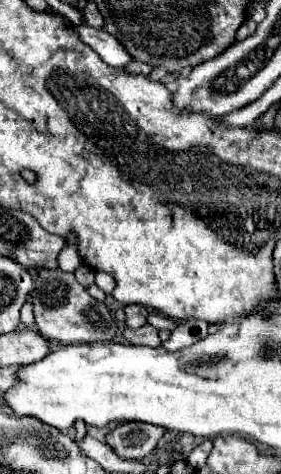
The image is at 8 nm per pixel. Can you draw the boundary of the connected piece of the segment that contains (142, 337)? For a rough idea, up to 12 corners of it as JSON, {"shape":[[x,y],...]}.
{"shape":[[151,324],[125,330],[131,344],[161,346],[159,330]]}

